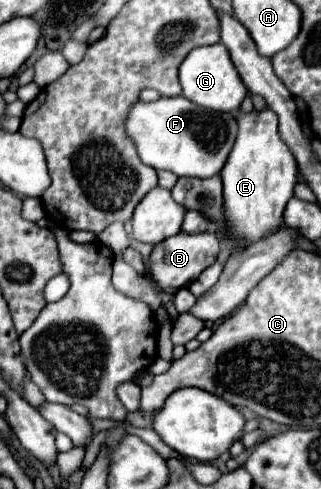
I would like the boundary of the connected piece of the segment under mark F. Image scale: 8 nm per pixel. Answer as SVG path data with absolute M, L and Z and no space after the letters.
M184 96L158 98L154 102L138 100L132 104L124 126L126 136L134 142L144 164L156 170L170 170L178 176L194 178L210 178L222 170L238 132L236 118L232 114L206 110Z

